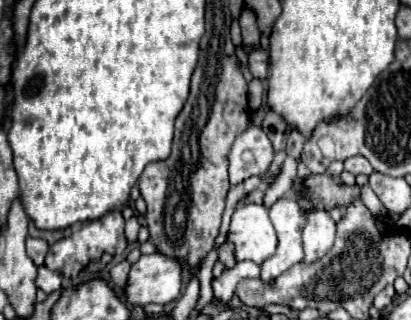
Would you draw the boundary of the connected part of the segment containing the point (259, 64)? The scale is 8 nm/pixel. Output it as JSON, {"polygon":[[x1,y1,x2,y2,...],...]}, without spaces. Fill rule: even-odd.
{"polygon":[[252,49,248,53,248,69,256,79,268,77,268,53,264,49]]}

